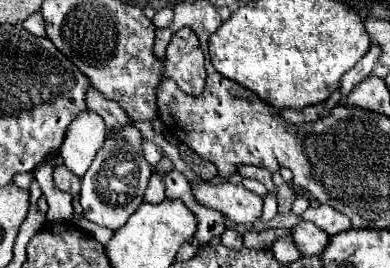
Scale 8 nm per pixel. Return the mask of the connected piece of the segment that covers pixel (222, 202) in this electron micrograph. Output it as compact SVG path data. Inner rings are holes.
M190 182L190 188L200 206L204 204L204 208L218 210L236 224L252 224L262 214L262 198L246 190L242 184L234 186L230 182L222 182L214 186L206 182Z

